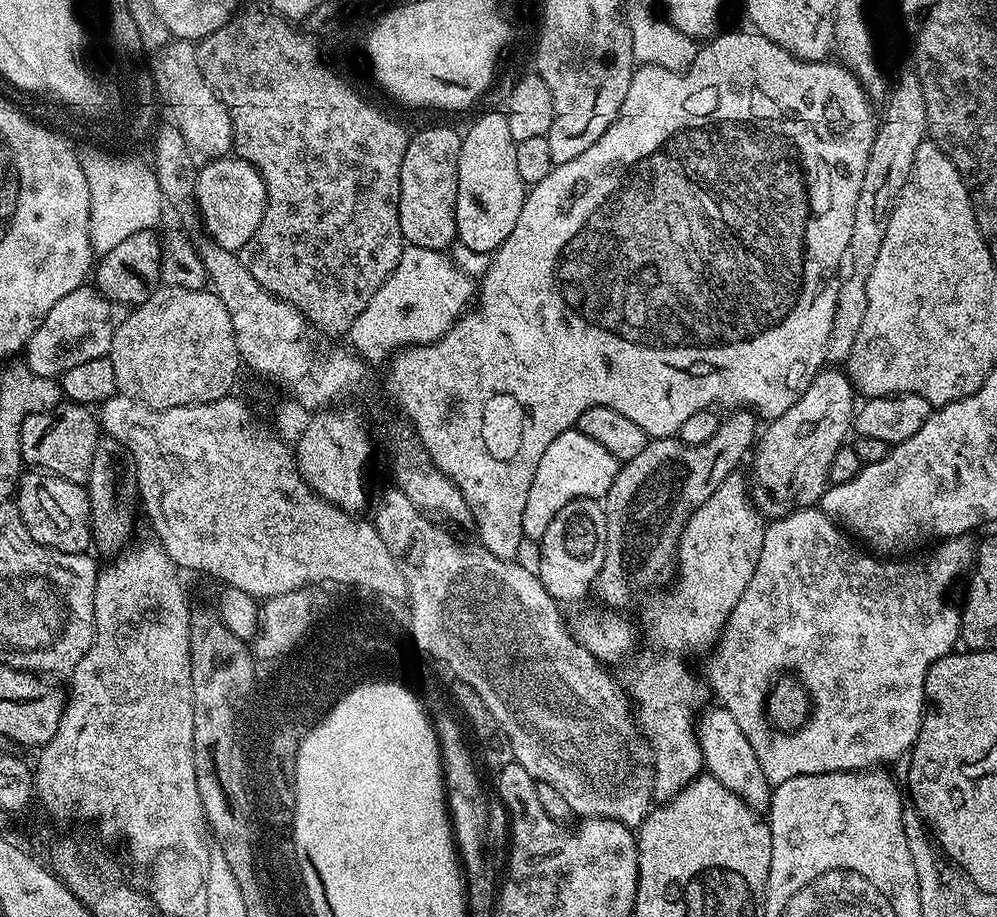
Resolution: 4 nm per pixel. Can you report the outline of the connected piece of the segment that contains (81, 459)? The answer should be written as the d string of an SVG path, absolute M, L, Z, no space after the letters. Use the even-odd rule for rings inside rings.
M64 402L46 412L30 413L26 422L22 422L21 461L33 469L87 485L90 466L102 439L97 417L88 412L91 411L85 405Z

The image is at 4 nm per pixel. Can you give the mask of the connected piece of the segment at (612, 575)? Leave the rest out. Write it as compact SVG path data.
M732 410L729 416L716 428L716 433L701 444L683 444L676 436L657 436L649 439L647 446L634 458L623 461L620 473L614 478L614 486L602 497L606 514L606 558L594 585L594 596L601 605L623 610L627 604L635 602L635 596L643 592L651 593L652 587L667 581L675 573L676 548L680 535L694 510L728 480L731 472L741 467L740 459L749 455L758 439L758 416L752 410Z

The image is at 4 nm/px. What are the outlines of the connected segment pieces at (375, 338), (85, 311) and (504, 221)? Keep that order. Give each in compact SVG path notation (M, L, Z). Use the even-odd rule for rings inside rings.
M405 245L394 273L370 298L354 320L347 339L353 351L367 363L385 363L394 351L413 344L440 340L463 316L475 297L475 281L439 249Z
M83 284L54 304L24 347L24 362L40 377L59 377L70 366L78 366L91 358L108 356L119 323L127 316L120 303L106 299L99 291Z
M488 112L480 116L463 133L458 158L458 198L456 199L456 235L459 243L475 252L495 253L496 249L510 238L510 230L514 230L514 222L518 222L518 214L522 214L522 206L526 195L526 185L518 174L518 166L514 159L516 140L510 138L510 122L506 122L504 112Z

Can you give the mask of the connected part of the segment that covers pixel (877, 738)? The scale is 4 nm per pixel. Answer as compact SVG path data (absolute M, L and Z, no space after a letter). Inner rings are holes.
M818 506L794 510L785 516L777 516L765 527L762 538L762 554L758 554L758 566L754 566L754 578L750 578L750 586L746 586L746 594L742 594L742 598L738 598L738 606L734 606L724 627L724 633L716 641L714 651L707 657L709 660L706 683L715 703L734 717L734 722L738 722L742 734L746 734L746 742L750 742L750 746L754 746L754 754L758 754L758 766L762 766L762 774L766 774L769 784L775 786L790 778L798 778L806 774L863 772L877 766L888 766L891 760L898 759L900 755L903 757L916 743L920 733L920 724L924 721L926 711L924 698L926 674L930 670L930 666L934 666L934 662L938 662L938 658L949 656L960 640L961 609L957 605L955 608L948 601L947 592L951 590L952 583L960 575L963 577L974 563L974 544L971 544L968 539L967 535L950 536L941 539L937 543L940 545L930 549L925 556L920 556L917 560L904 560L908 558L877 558L875 555L861 550L841 531L836 521L827 516ZM781 674L791 674L799 680L808 692L808 699L811 701L811 713L808 719L796 731L789 731L787 734L777 731L769 723L768 715L765 712L769 689Z

